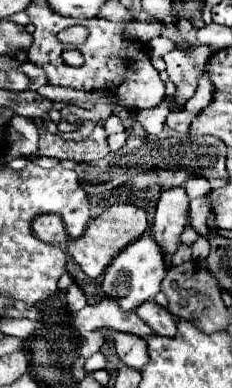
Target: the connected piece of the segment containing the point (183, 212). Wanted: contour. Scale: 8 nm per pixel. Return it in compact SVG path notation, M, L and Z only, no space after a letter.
M185 189L161 191L153 217L153 235L163 249L167 263L171 263L171 255L179 247L179 235L187 223L187 207L189 197Z

